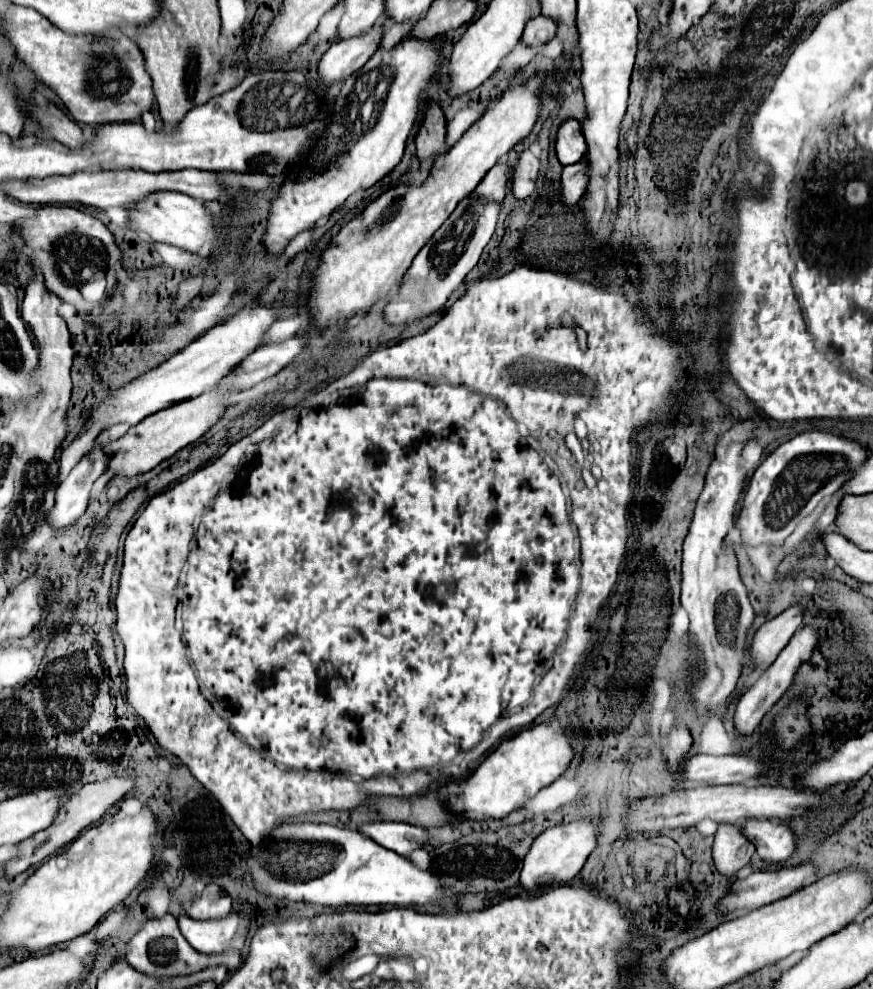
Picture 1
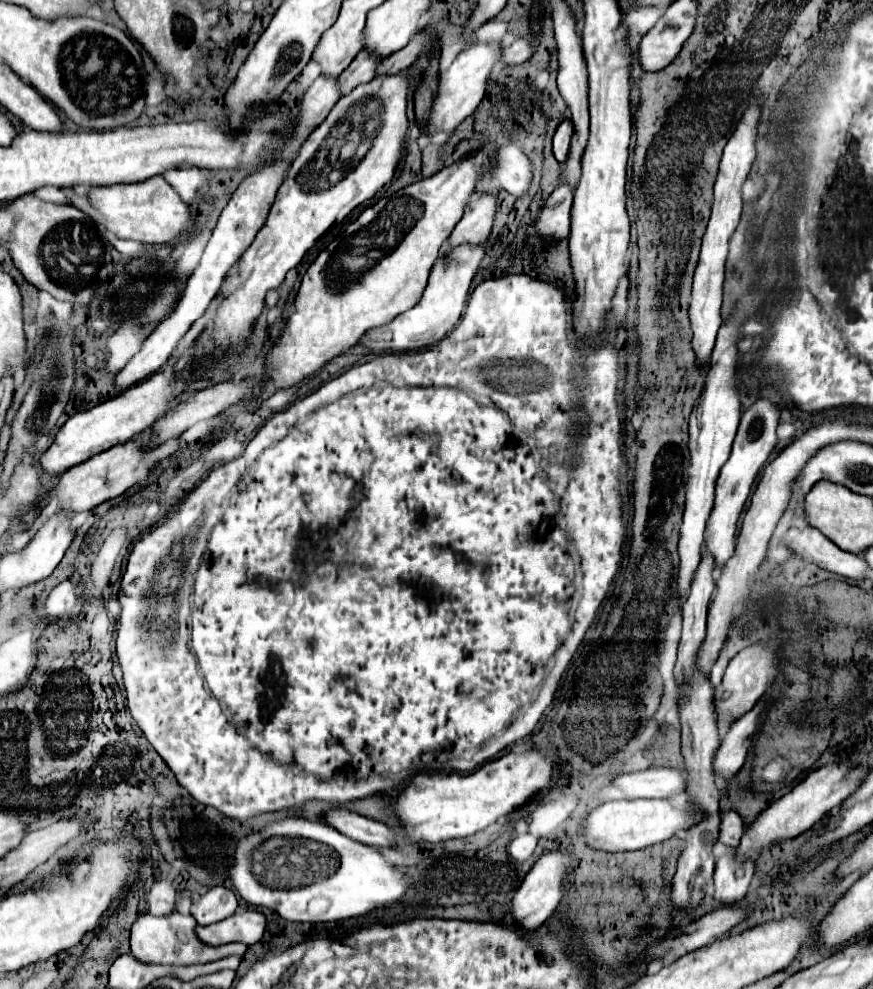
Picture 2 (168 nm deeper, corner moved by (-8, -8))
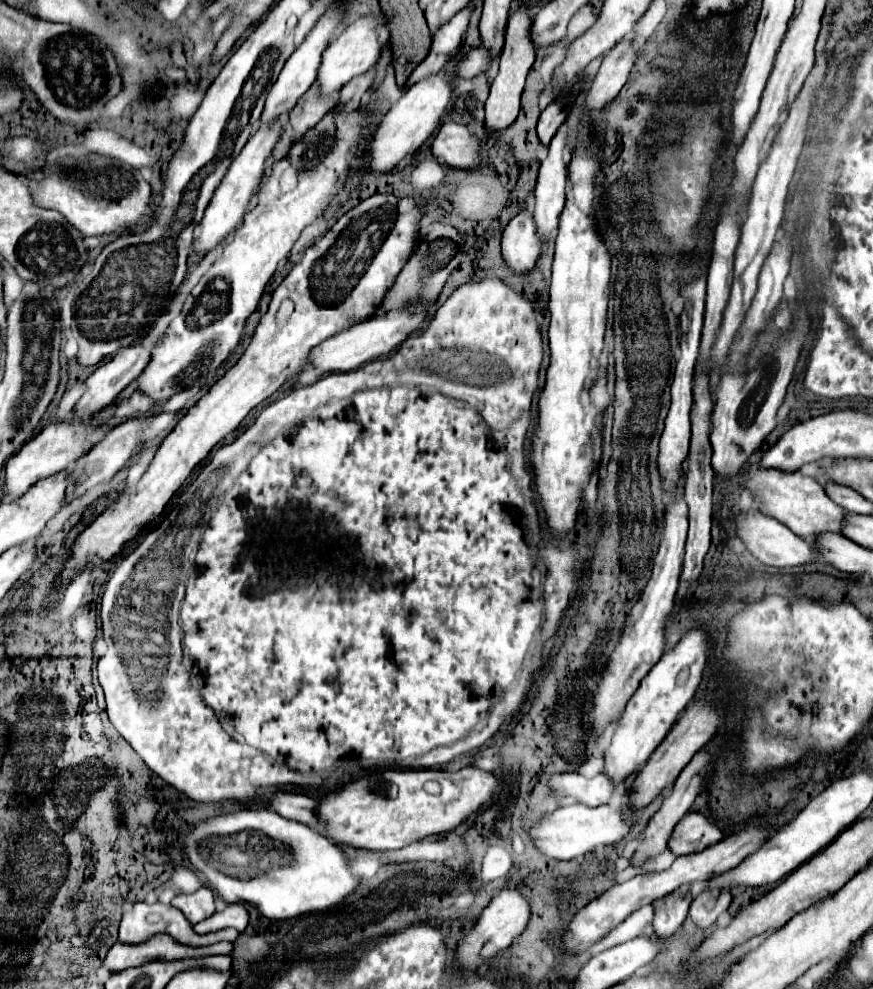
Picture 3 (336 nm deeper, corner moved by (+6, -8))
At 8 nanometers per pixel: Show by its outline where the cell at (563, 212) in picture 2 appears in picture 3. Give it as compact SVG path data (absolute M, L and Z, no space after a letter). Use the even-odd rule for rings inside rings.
M531 208L519 212L503 230L501 254L513 274L527 274L535 268L541 254L541 240L533 222Z

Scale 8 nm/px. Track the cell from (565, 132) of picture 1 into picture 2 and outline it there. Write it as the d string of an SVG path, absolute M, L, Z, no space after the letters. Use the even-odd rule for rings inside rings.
M563 120L553 136L553 154L557 158L557 162L567 162L569 150L571 150L571 138L573 138L575 126L571 120Z

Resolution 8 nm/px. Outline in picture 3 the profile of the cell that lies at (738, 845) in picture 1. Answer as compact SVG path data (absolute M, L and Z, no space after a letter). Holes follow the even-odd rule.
M705 890L703 894L699 894L689 908L689 916L691 920L701 926L701 928L709 928L717 922L717 918L729 908L731 904L731 894L729 890Z

